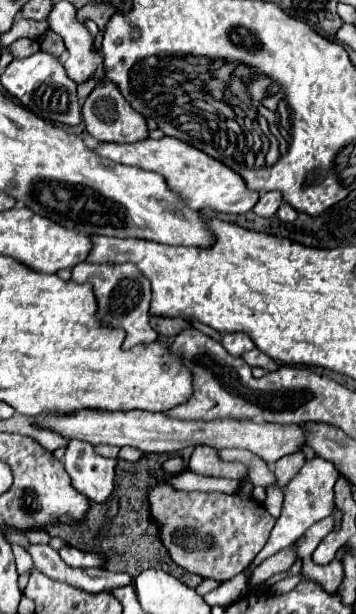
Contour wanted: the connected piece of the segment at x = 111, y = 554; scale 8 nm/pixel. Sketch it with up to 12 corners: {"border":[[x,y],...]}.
{"border":[[165,455],[117,459],[117,517],[91,503],[83,525],[45,531],[103,569],[161,569],[195,589],[203,579],[171,561],[147,513]]}

